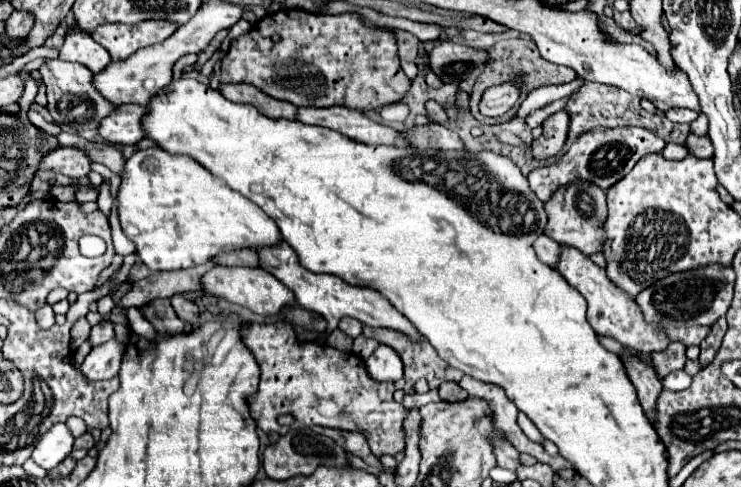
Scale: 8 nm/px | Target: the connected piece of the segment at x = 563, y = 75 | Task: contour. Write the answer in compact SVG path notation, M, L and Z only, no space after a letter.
M512 38L512 40L502 40L498 42L496 46L492 46L488 50L488 64L485 66L483 72L478 76L472 92L470 92L470 112L474 114L476 120L480 120L482 124L500 124L508 118L512 118L512 112L516 108L512 108L510 112L506 112L502 118L484 118L480 112L478 112L478 102L482 98L482 92L486 88L490 88L492 84L502 84L502 82L512 82L514 78L522 76L522 82L520 82L520 92L522 94L528 94L530 90L538 88L538 86L546 86L546 84L566 84L566 82L572 82L576 78L576 72L566 68L566 66L558 66L558 64L552 64L552 62L546 62L536 44L532 40L520 40L520 38Z

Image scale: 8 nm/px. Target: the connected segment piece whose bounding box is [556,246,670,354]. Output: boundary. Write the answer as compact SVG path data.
M562 246L562 254L560 254L560 262L556 268L572 288L576 288L588 302L588 322L590 326L596 330L596 334L600 336L608 336L608 338L616 338L620 344L638 350L638 352L662 352L668 348L670 340L666 338L666 334L662 334L662 330L658 330L658 326L650 326L644 318L642 318L642 310L636 304L634 298L630 298L630 294L626 294L622 288L614 286L608 280L608 274L604 268L596 266L588 256L580 254L578 250L570 248L570 246Z

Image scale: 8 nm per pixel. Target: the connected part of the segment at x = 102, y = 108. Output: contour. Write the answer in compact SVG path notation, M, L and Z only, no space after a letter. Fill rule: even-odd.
M48 60L42 70L42 82L48 88L48 110L54 118L56 124L74 130L74 134L90 138L90 132L94 134L98 130L98 122L106 118L106 114L112 114L116 106L106 100L98 90L94 88L94 74L82 66L82 64L72 64L72 62L62 62L62 60Z

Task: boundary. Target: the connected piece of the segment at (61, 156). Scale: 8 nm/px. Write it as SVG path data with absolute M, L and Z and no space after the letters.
M56 148L46 154L40 162L40 170L52 170L56 174L66 174L74 180L80 180L90 174L90 156L82 148Z

